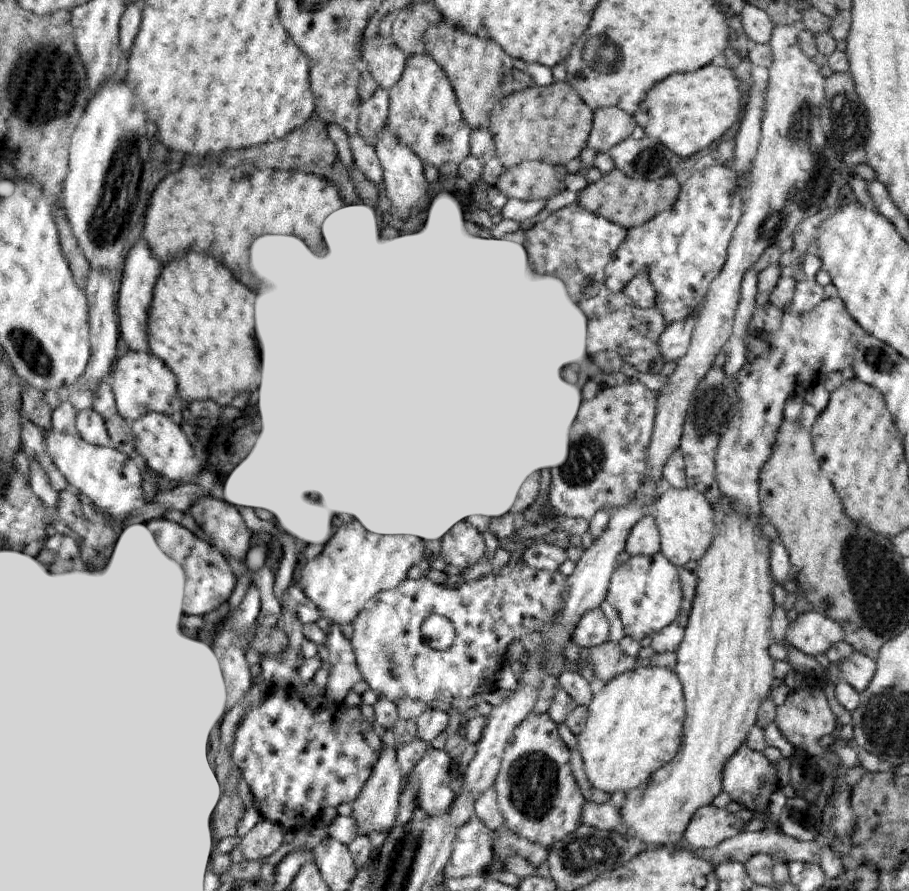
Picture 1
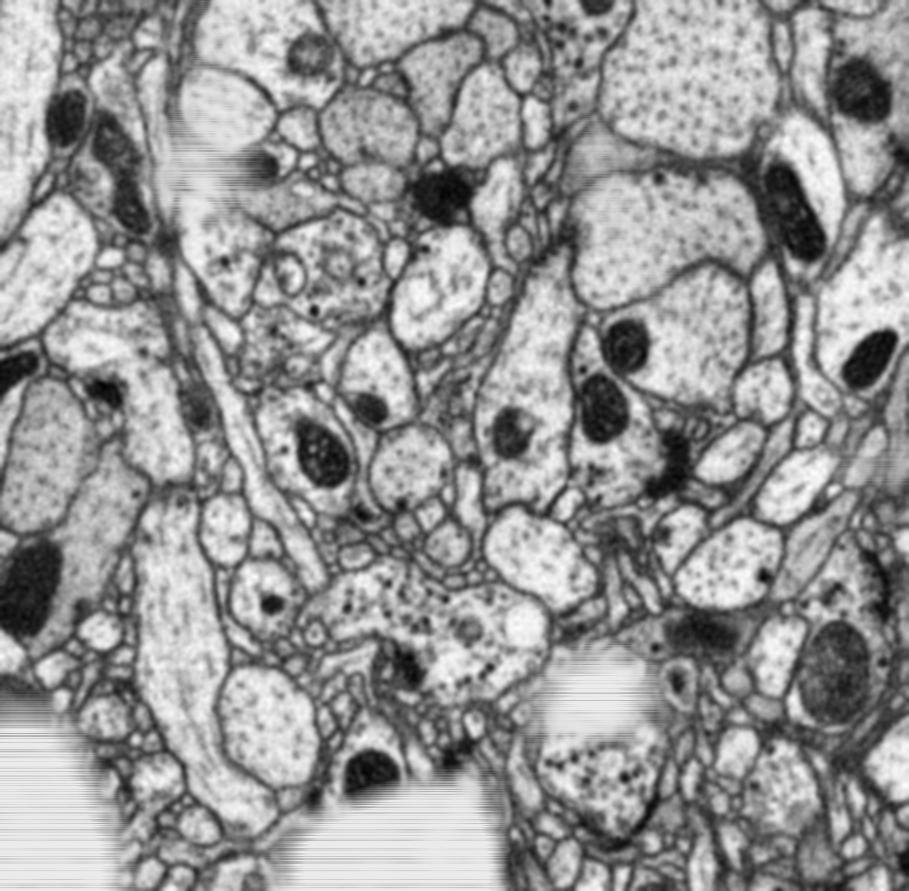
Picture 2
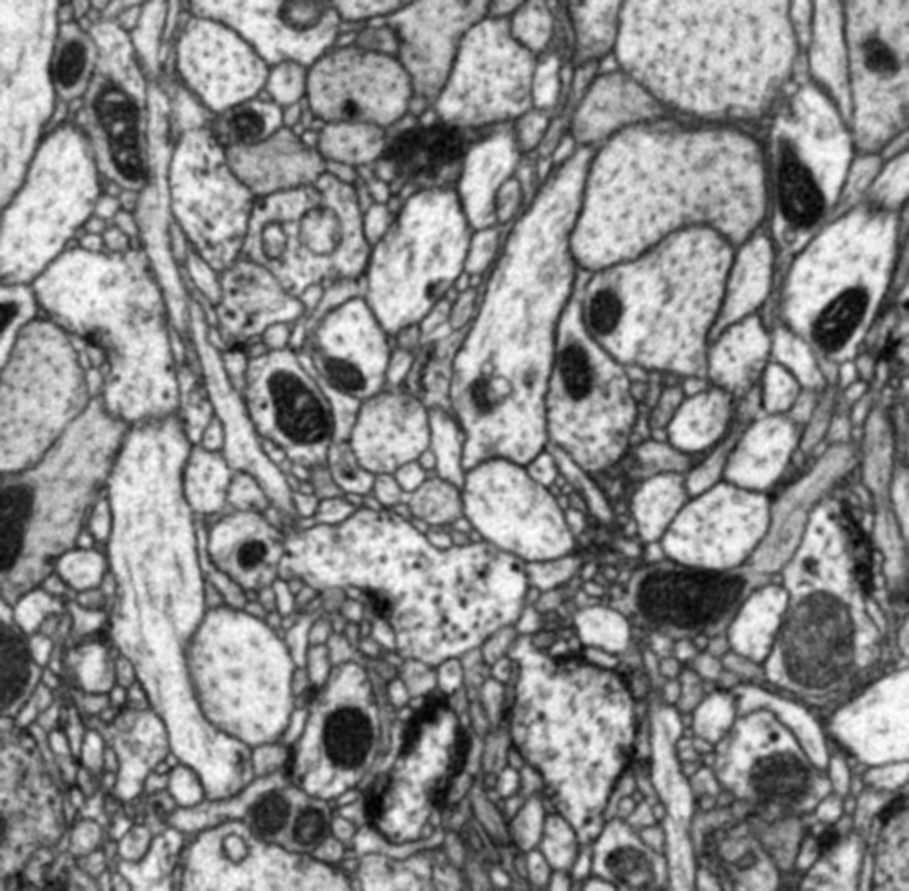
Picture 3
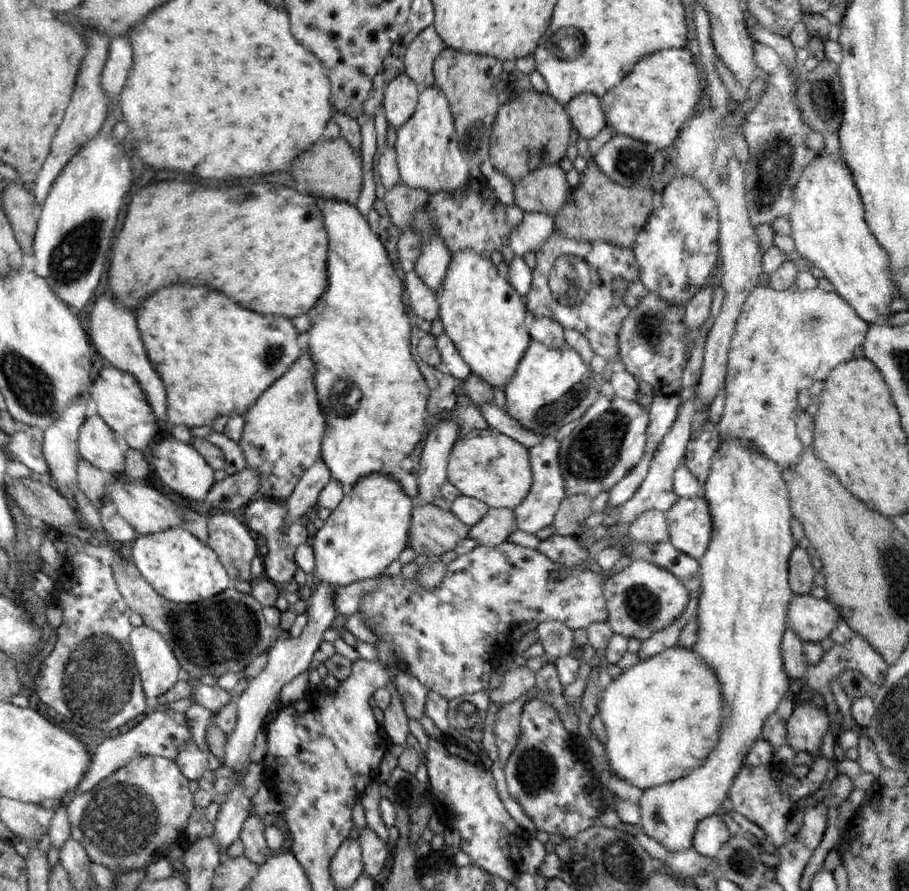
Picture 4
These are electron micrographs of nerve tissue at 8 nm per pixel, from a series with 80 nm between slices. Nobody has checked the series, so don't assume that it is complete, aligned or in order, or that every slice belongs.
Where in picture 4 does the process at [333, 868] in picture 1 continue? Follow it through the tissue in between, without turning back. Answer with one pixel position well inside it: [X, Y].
[373, 852]

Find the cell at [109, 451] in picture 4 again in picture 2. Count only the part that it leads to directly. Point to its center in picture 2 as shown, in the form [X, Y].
[811, 429]

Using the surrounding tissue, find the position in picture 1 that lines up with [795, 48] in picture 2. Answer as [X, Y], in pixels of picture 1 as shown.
[113, 48]

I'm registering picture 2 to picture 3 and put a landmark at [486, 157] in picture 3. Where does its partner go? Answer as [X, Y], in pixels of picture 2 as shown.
[489, 203]

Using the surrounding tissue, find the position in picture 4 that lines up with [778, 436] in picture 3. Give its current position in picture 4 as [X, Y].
[108, 485]

